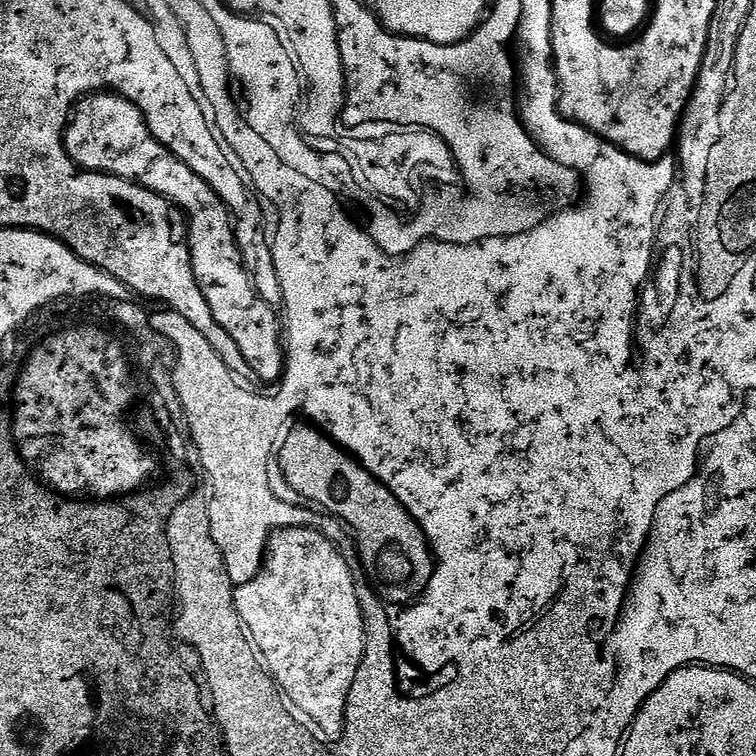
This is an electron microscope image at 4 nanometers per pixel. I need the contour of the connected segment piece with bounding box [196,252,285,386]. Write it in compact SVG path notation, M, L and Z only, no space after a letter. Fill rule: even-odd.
M196 252L196 276L198 286L202 286L202 294L206 302L210 302L210 315L218 321L218 326L234 338L238 350L250 362L257 381L262 385L276 386L284 375L285 349L282 347L282 324L276 321L276 312L260 297L257 281L253 280L251 272L242 272L238 266L238 258L244 258L241 252Z

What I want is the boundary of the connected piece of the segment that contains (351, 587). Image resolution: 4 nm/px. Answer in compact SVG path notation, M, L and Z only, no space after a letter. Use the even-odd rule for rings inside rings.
M277 528L268 538L264 564L260 568L260 572L250 582L239 585L235 589L235 594L236 613L244 626L244 631L247 632L249 640L252 641L252 646L256 650L261 665L272 676L277 686L280 687L284 699L290 701L294 706L294 710L298 710L301 717L308 721L308 730L313 732L317 738L325 742L339 741L340 735L344 733L344 711L346 710L350 689L354 686L354 682L362 680L362 676L366 674L365 668L362 667L362 660L370 652L367 624L364 611L360 605L361 593L356 588L355 573L350 570L346 558L340 553L340 549L327 540L322 533L316 531L315 528Z

